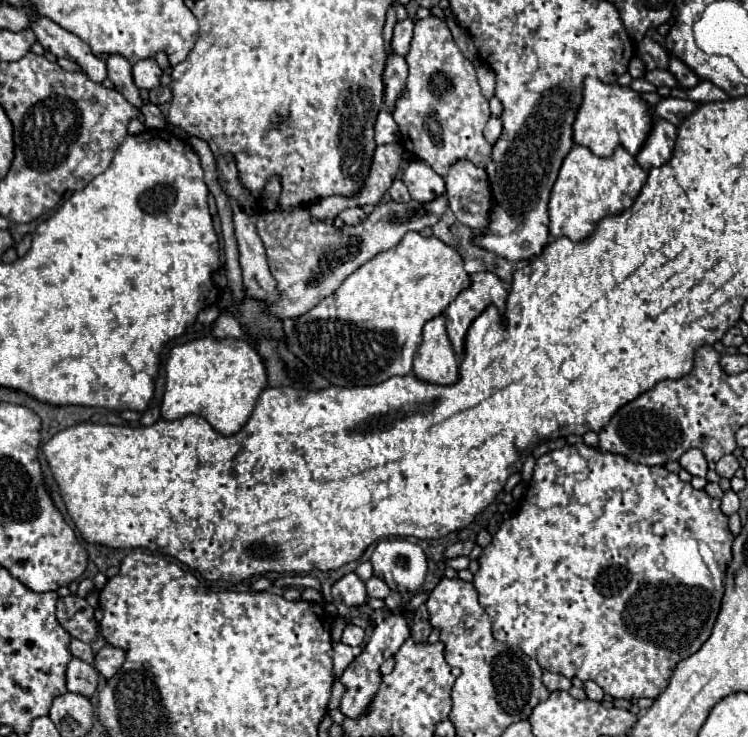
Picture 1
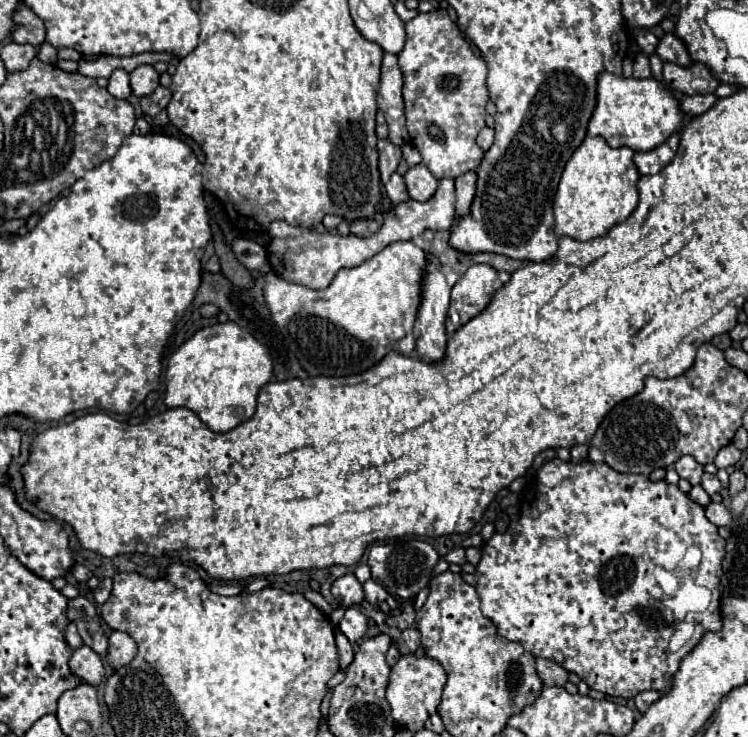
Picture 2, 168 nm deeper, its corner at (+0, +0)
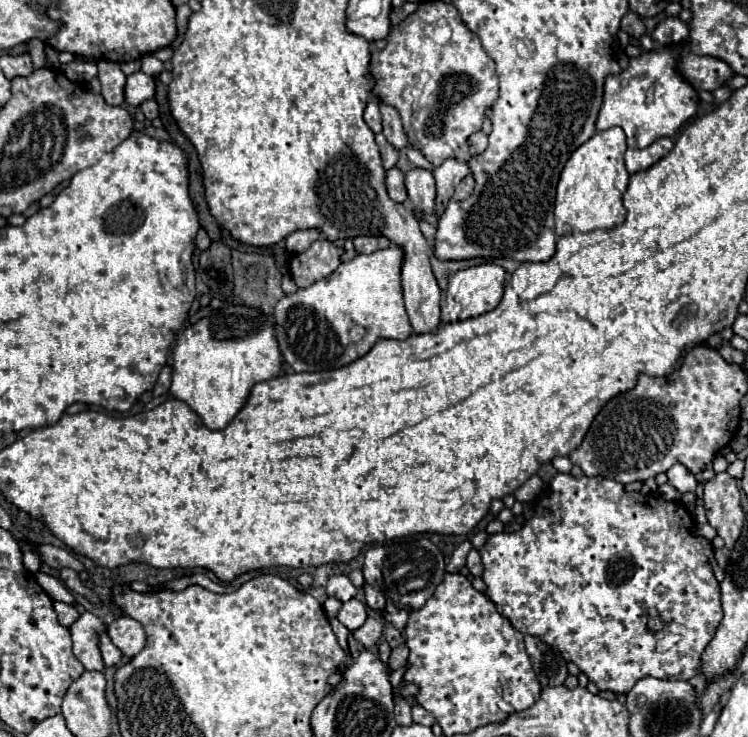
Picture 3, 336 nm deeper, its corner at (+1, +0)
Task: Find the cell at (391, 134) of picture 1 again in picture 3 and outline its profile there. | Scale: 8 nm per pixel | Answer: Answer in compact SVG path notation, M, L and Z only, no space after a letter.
M370 100L366 110L364 110L364 120L366 124L370 126L372 132L382 132L382 116L380 116L380 110L378 110L378 100Z

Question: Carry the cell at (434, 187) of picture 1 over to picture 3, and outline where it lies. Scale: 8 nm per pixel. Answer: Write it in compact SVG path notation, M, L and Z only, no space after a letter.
M412 168L406 174L406 190L414 208L424 212L434 212L436 186L434 186L434 176L430 170Z

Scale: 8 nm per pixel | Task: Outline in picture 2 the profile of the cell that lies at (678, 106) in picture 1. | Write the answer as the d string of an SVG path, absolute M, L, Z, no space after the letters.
M697 94L697 96L685 96L685 100L681 102L681 108L685 114L693 114L699 116L703 112L707 112L713 104L717 102L715 94Z

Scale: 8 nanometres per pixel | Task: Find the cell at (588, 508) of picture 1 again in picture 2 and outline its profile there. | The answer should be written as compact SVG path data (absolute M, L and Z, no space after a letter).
M559 458L545 462L545 466L537 472L537 480L533 484L533 488L529 488L525 502L523 502L523 516L519 518L519 522L511 524L507 528L507 532L503 534L495 534L491 540L487 540L481 548L481 562L477 564L475 576L477 576L477 592L481 598L481 610L487 618L491 618L497 624L497 630L501 636L505 636L511 642L521 644L525 650L529 650L533 656L543 656L549 658L557 664L561 664L567 672L575 672L589 688L603 692L607 696L615 696L615 698L635 698L635 694L643 692L643 690L667 690L673 682L673 676L679 668L679 662L701 642L705 632L717 632L721 628L721 612L719 612L719 594L715 592L715 600L707 606L705 612L701 612L701 620L695 620L695 634L693 638L677 652L667 654L665 648L669 644L669 636L671 636L671 612L667 612L661 604L651 604L651 600L659 600L665 598L665 594L661 592L661 588L657 586L655 580L655 568L663 568L665 566L665 558L663 554L667 554L671 544L683 544L685 548L689 548L691 544L697 546L701 550L701 554L717 554L717 566L709 564L709 562L701 562L699 570L721 570L721 560L725 556L725 540L719 536L717 526L711 524L705 518L705 510L703 506L695 504L687 494L683 494L677 486L667 484L665 480L659 482L651 482L647 476L643 474L621 474L615 472L611 466L607 464L591 464L591 462L583 462L583 464L573 464L573 462L561 462Z

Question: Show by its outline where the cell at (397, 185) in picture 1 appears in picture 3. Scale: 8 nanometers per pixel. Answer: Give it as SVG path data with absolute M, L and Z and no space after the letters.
M390 168L386 174L386 188L388 196L394 202L406 202L406 186L404 186L404 174L398 168Z

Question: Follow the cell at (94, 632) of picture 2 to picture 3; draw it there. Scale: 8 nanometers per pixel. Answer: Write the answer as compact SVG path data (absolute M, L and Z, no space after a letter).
M106 632L100 634L100 652L102 652L102 658L104 658L106 666L114 666L114 664L118 664L122 660L122 652L110 642Z

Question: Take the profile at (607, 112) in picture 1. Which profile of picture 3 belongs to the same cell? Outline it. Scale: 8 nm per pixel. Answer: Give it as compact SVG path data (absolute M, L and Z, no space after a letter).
M668 46L662 48L660 52L652 50L652 52L642 52L640 58L632 58L630 66L626 70L622 70L616 76L608 76L604 82L604 102L596 120L596 128L598 130L608 130L612 126L620 126L626 132L628 138L628 146L630 148L648 148L654 140L668 136L674 138L678 128L694 116L696 106L698 106L698 96L694 92L694 88L676 72L676 60L680 56L684 46Z

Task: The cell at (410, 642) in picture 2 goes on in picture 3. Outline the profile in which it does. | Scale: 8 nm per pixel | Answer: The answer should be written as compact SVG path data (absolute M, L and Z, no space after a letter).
M398 644L398 646L394 646L392 648L392 656L390 656L390 660L388 660L388 668L390 670L398 670L398 668L402 668L406 662L408 662L408 646L406 644Z

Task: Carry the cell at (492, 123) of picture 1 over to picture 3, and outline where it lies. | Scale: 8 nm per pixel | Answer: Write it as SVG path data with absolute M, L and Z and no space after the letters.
M480 130L480 132L474 132L470 138L468 138L468 144L470 144L470 154L476 156L476 154L482 154L488 146L488 136Z

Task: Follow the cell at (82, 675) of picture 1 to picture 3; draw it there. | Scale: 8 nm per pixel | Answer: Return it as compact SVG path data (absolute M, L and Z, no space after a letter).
M84 612L72 626L72 644L74 644L74 656L82 662L84 670L104 670L104 662L98 650L98 634L106 630L100 618L96 618L92 612Z

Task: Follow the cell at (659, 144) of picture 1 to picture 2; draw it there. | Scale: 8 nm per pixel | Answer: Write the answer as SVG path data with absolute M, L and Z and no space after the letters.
M673 134L673 136L669 136L669 140L665 144L657 146L655 150L651 150L647 154L635 154L633 162L637 166L637 172L643 176L657 174L659 170L663 170L671 162L677 148L679 148L679 134Z

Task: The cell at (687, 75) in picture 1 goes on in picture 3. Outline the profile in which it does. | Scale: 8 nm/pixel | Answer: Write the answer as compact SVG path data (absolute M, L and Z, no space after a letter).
M666 18L652 32L652 40L658 42L660 46L686 44L686 40L688 40L688 26L680 18Z

